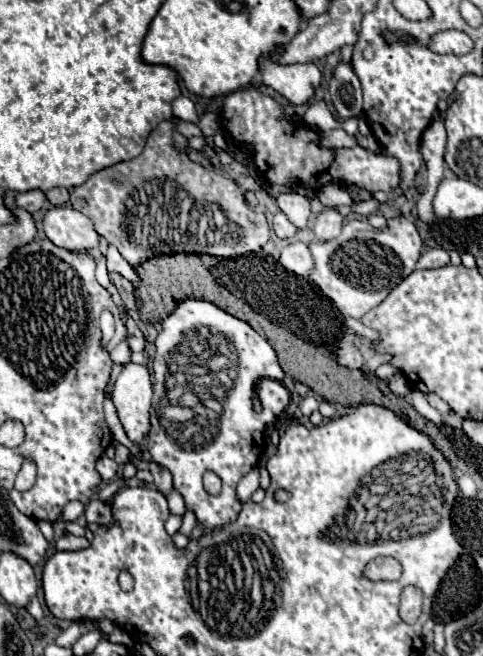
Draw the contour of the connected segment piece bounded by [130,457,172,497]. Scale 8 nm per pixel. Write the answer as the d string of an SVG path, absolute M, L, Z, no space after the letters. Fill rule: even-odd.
M131 457L130 463L134 464L138 469L148 469L152 473L152 477L154 477L156 491L160 491L164 497L170 495L170 491L172 491L172 475L166 469L162 469L154 461L140 461L134 457Z

